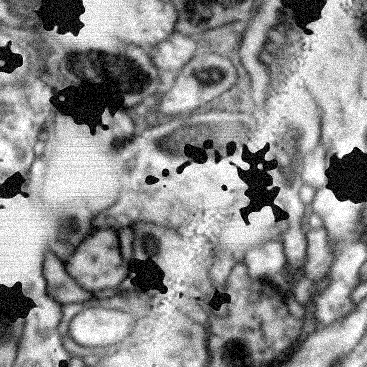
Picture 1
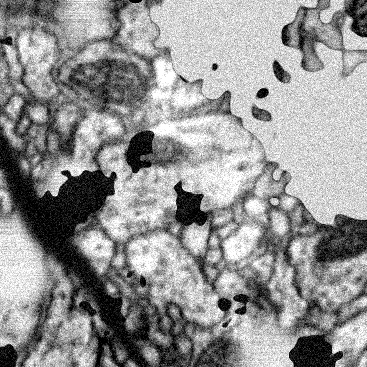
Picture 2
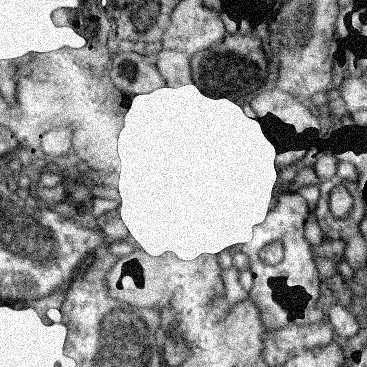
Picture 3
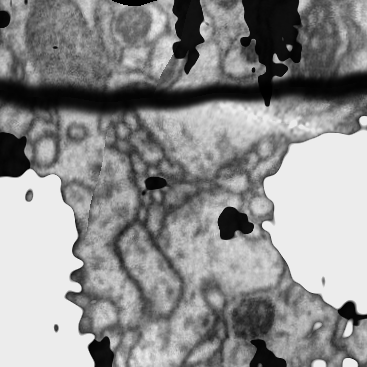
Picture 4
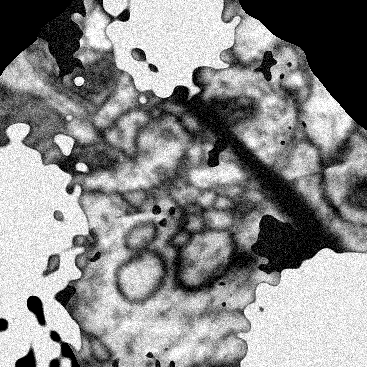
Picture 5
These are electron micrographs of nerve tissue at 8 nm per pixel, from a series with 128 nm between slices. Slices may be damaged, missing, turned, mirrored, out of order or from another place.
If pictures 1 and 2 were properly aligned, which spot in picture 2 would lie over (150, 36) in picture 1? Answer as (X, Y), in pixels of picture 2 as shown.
(136, 45)

